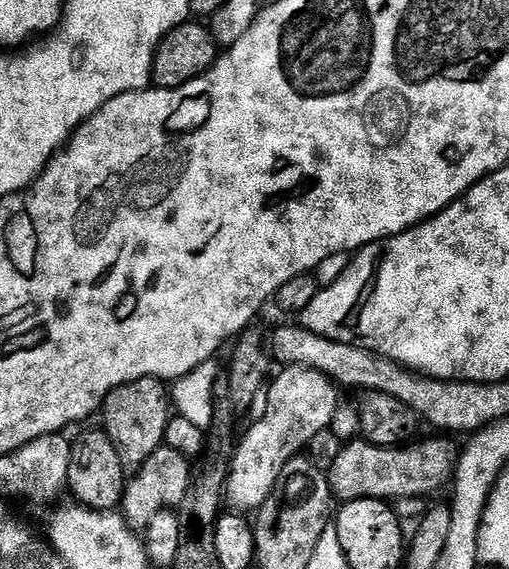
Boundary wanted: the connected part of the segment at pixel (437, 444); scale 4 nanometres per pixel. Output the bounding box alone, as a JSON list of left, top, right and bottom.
[327,436,455,502]

